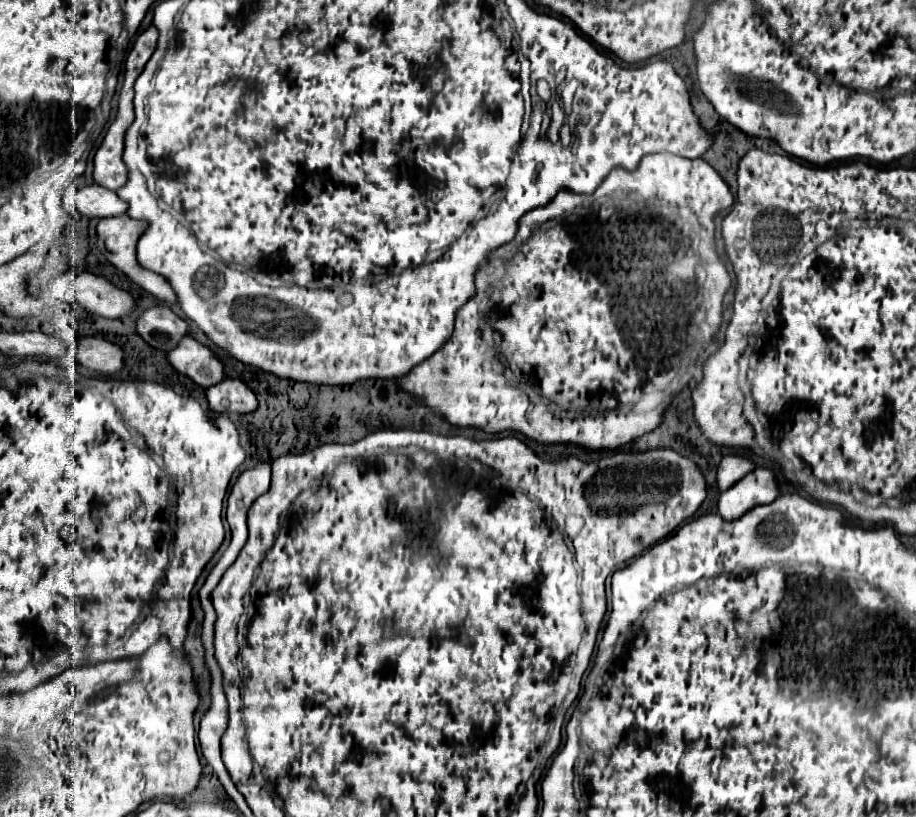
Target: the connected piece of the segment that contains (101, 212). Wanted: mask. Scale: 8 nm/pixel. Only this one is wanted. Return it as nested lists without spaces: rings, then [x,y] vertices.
[[[97,184],[81,186],[75,194],[75,206],[87,218],[117,216],[117,214],[125,214],[127,208],[127,204],[121,202],[121,198],[115,192],[105,190]]]

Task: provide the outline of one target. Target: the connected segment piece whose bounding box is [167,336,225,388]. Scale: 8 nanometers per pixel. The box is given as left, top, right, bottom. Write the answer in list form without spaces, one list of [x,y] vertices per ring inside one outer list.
[[[183,336],[179,344],[167,352],[167,360],[177,372],[185,374],[203,388],[225,376],[223,364],[213,356],[213,352],[191,336]]]

